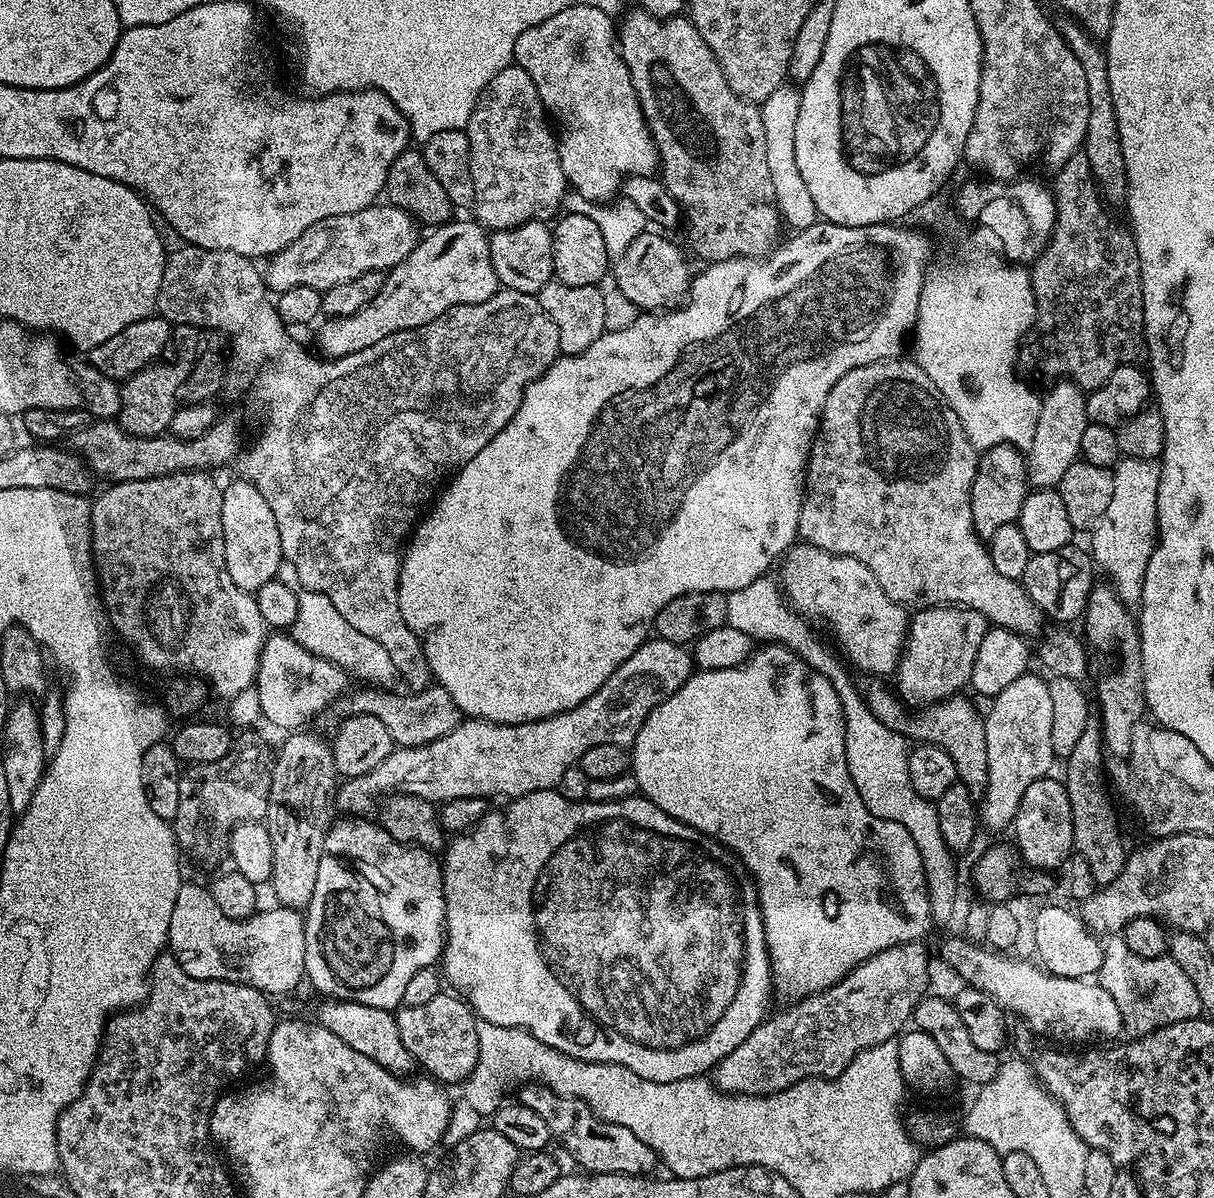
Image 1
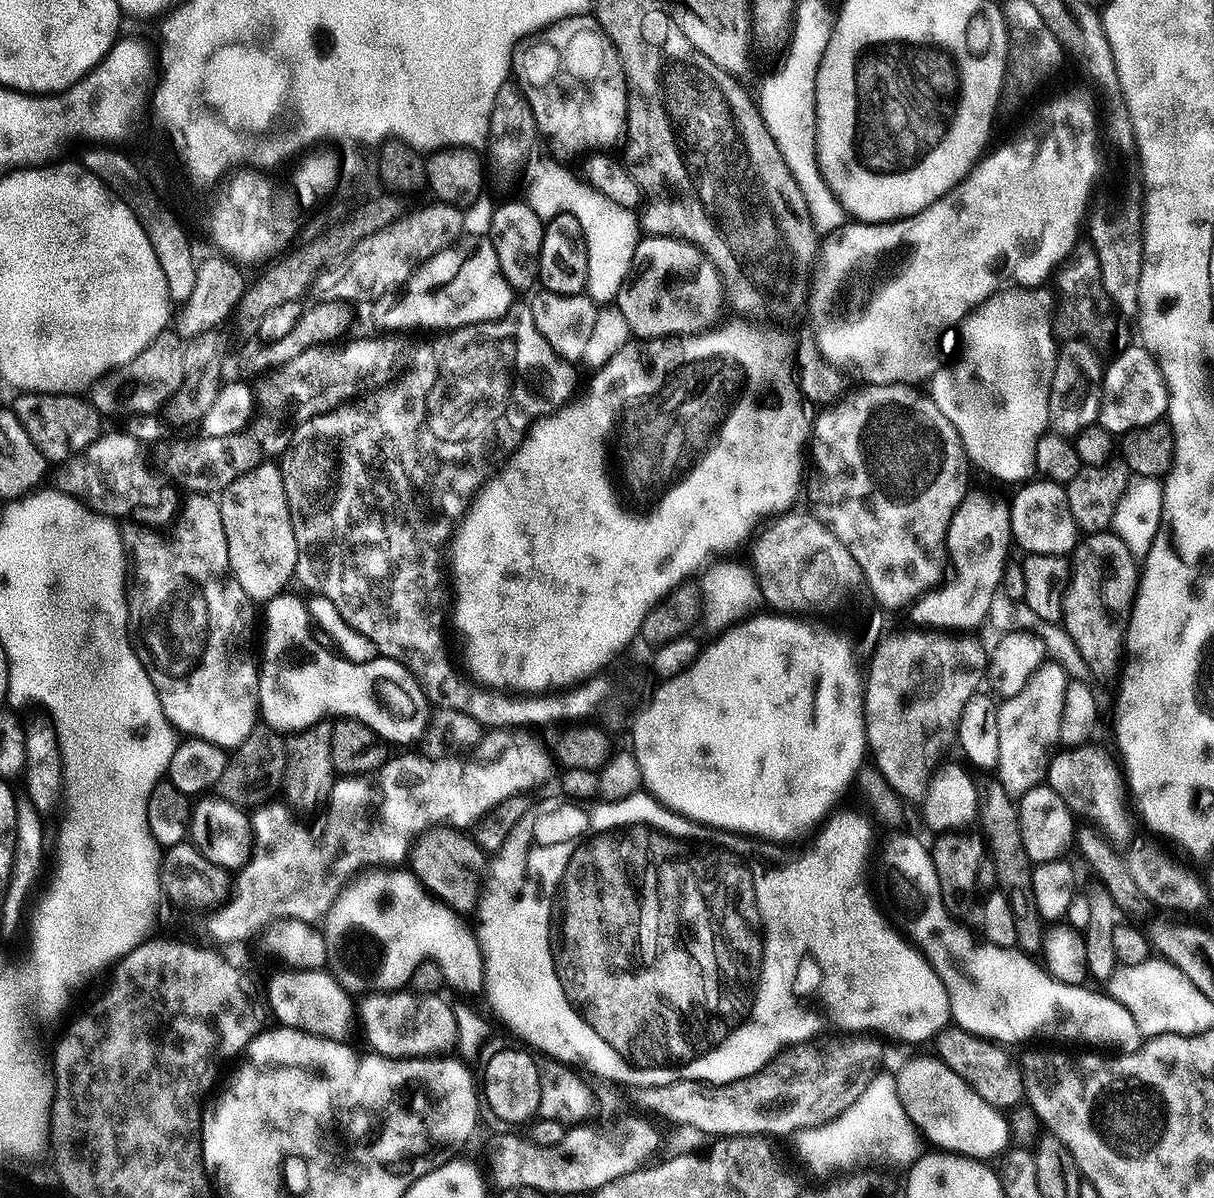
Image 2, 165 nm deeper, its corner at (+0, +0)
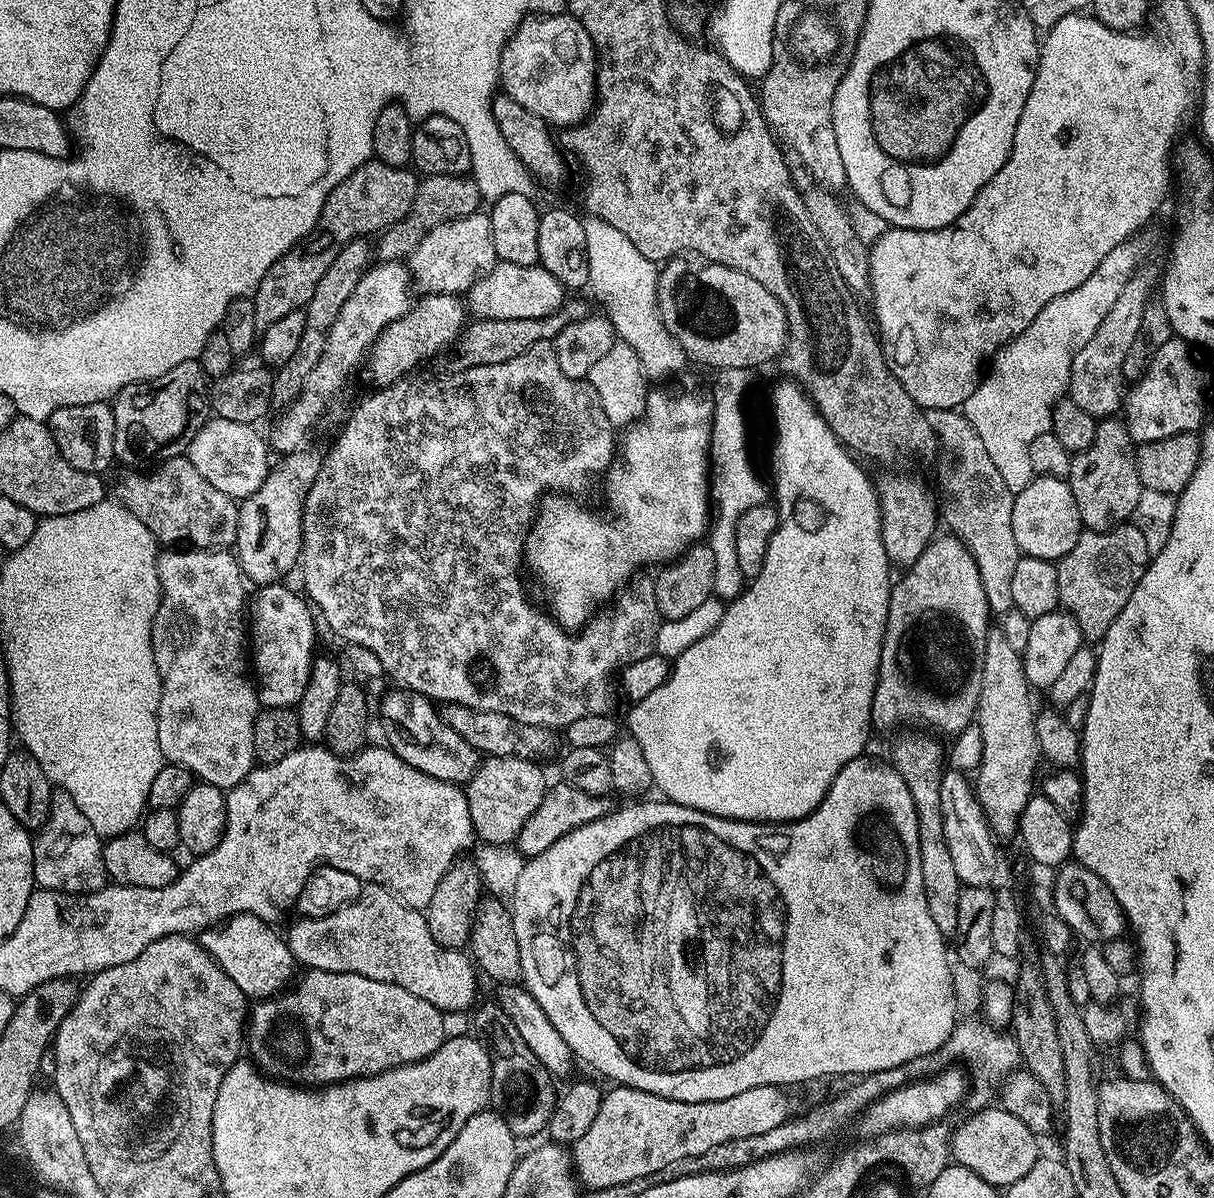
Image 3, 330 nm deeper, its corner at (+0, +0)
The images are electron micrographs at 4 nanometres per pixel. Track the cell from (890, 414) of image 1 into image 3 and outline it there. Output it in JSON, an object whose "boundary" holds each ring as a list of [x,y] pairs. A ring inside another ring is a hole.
{"boundary":[[[888,476],[878,484],[878,495],[882,542],[886,546],[889,565],[910,566],[920,557],[928,541],[937,535],[938,504],[936,506],[932,501],[931,490],[916,476]]]}

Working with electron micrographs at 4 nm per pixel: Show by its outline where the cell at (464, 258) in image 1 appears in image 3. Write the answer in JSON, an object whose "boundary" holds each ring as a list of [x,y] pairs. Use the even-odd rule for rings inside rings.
{"boundary":[[[497,262],[468,287],[466,308],[473,317],[482,320],[494,318],[542,318],[553,316],[566,299],[566,289],[560,279],[539,266],[514,266]]]}

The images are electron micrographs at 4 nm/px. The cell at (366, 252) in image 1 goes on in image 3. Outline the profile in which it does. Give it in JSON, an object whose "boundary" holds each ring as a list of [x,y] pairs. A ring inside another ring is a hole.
{"boundary":[[[477,210],[430,230],[412,251],[410,272],[425,293],[467,293],[468,287],[497,264],[490,215]]]}

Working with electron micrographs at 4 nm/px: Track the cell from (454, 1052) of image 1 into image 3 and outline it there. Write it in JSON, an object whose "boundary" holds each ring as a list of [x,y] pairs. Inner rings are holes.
{"boundary":[[[308,970],[303,974],[305,976],[300,981],[298,981],[299,979],[295,981],[296,988],[294,984],[277,995],[253,1003],[250,1008],[250,1019],[246,1024],[246,1052],[251,1063],[269,1077],[281,1082],[291,1082],[297,1086],[329,1086],[343,1080],[355,1080],[357,1076],[373,1076],[391,1068],[401,1068],[404,1064],[414,1064],[419,1060],[425,1060],[428,1056],[436,1056],[443,1049],[446,1037],[444,1035],[444,1017],[440,1009],[430,1006],[430,1002],[410,994],[410,990],[402,990],[402,986],[397,984],[378,982],[366,978],[362,974],[350,974],[349,972],[313,972]]]}

